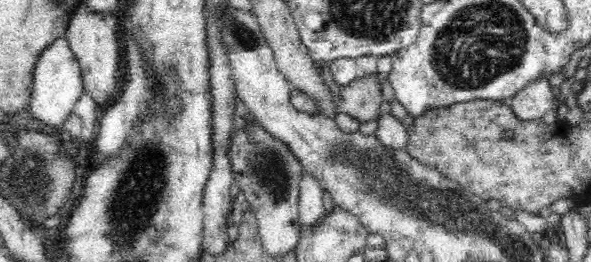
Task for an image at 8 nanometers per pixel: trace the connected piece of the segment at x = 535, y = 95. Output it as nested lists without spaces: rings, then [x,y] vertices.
[[[540,75],[525,84],[509,100],[512,111],[516,113],[518,119],[530,120],[544,116],[548,110],[556,109],[558,102],[558,92],[552,85],[548,76]]]

